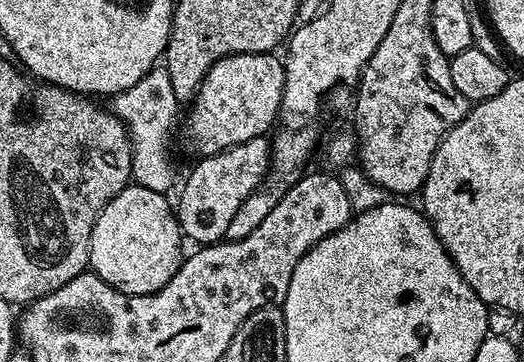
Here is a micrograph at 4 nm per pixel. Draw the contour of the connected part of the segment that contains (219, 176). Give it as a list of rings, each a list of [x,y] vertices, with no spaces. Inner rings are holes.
[[[259,137],[197,160],[199,163],[191,169],[178,203],[176,199],[178,224],[187,240],[195,239],[195,244],[205,245],[226,239],[226,230],[236,209],[240,209],[240,205],[244,205],[267,178],[271,146],[269,138]]]

